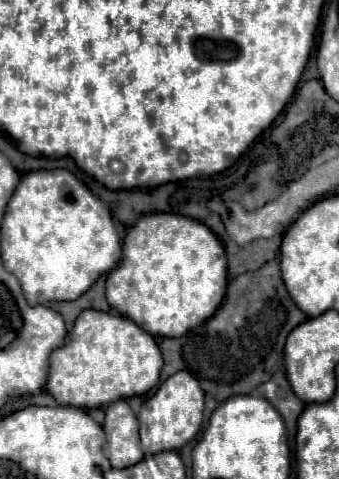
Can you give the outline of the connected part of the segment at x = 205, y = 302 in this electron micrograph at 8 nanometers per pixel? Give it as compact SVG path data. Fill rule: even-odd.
M171 212L145 214L129 228L121 262L105 280L109 304L145 332L163 338L183 336L213 316L225 288L227 258L221 240L203 222Z

